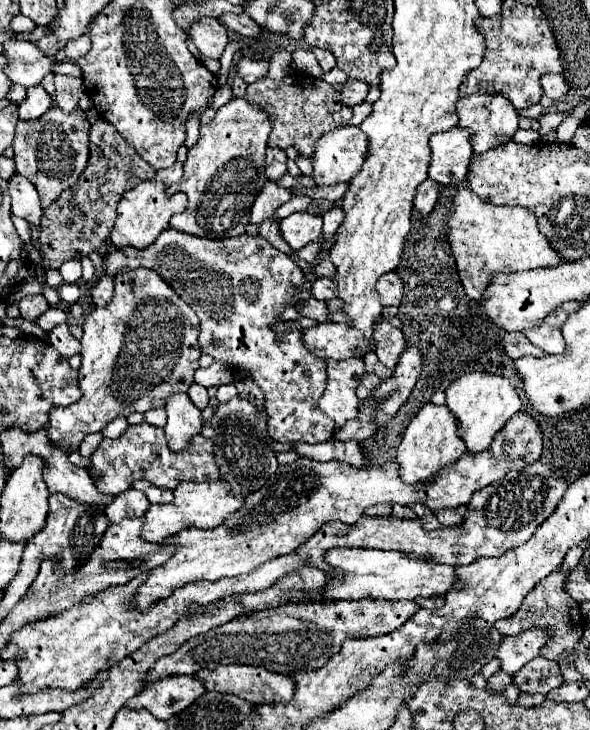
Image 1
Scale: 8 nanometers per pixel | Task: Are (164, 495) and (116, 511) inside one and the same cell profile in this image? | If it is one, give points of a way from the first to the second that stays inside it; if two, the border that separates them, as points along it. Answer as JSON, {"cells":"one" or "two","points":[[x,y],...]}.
{"cells":"two","points":[[131,488],[143,491],[144,495],[146,495],[148,501],[151,504]]}

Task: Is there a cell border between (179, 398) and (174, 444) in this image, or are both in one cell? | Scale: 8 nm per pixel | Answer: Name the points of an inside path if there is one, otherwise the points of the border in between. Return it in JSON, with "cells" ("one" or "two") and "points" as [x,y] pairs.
{"cells":"one","points":[[174,421]]}

